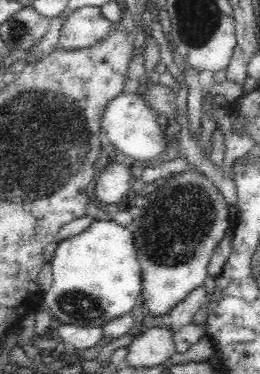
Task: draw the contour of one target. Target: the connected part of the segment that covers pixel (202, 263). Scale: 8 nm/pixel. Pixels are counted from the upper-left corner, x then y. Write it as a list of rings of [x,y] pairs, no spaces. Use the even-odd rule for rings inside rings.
[[[181,171],[174,173],[163,185],[149,193],[147,203],[141,209],[135,209],[131,213],[137,213],[129,229],[133,231],[135,248],[143,270],[141,297],[145,299],[145,305],[151,315],[163,315],[179,301],[183,301],[193,289],[204,286],[204,281],[208,277],[207,269],[210,259],[217,251],[228,229],[234,226],[230,220],[229,206],[223,194],[207,176],[199,171]]]

